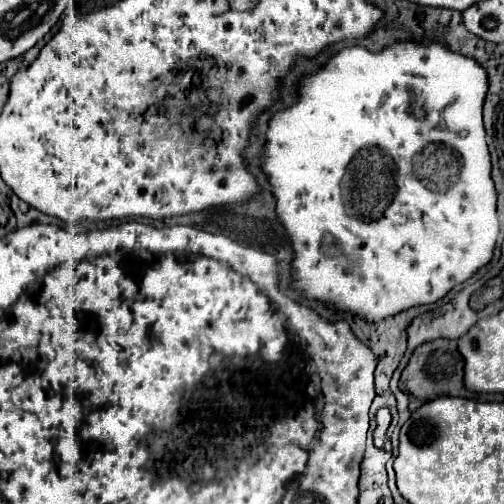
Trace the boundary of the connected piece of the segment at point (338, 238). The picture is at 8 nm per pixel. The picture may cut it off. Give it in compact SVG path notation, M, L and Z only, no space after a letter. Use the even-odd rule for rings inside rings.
M412 41L394 43L378 53L364 47L342 49L328 61L324 69L302 79L300 101L272 117L266 133L268 143L264 149L264 171L270 177L278 201L276 213L294 247L294 289L310 299L326 301L334 309L362 315L366 321L374 323L378 319L396 315L402 309L442 299L456 283L466 281L492 259L500 227L496 217L496 191L490 177L490 153L482 125L482 105L486 91L488 77L476 61L452 53L440 43L418 45Z

